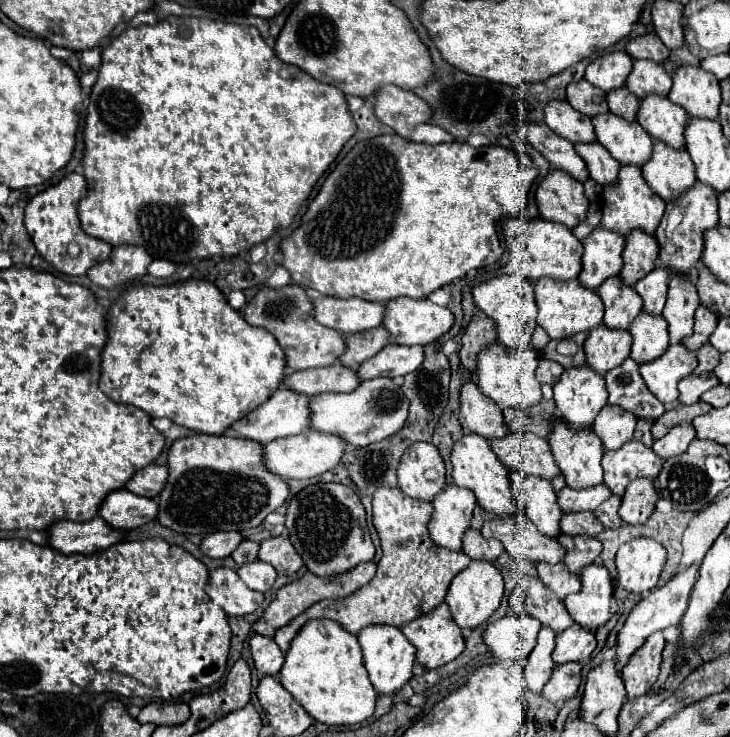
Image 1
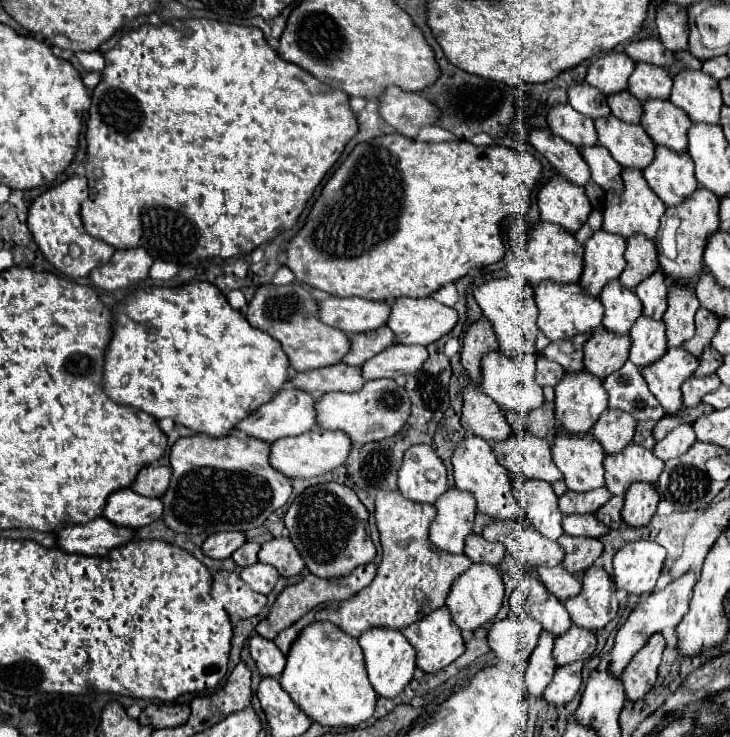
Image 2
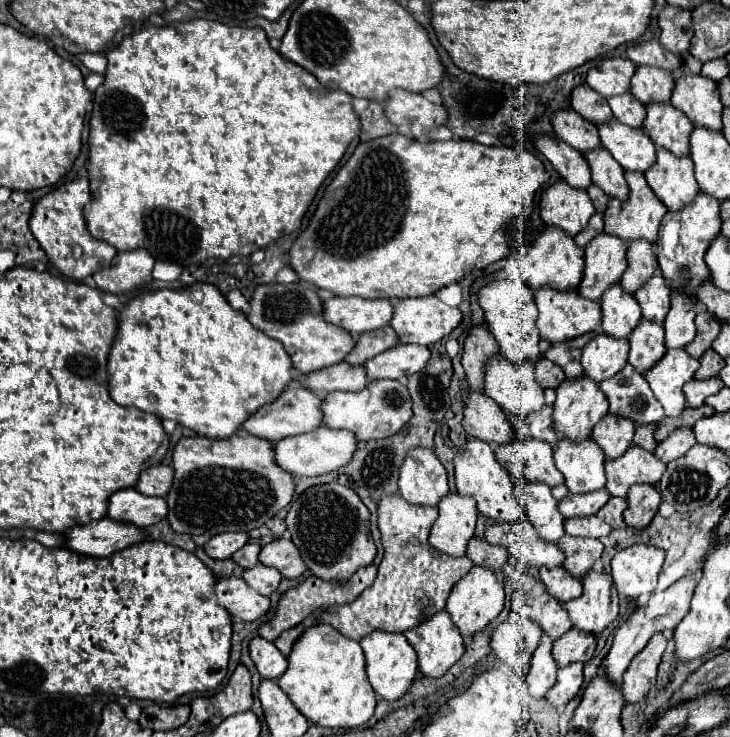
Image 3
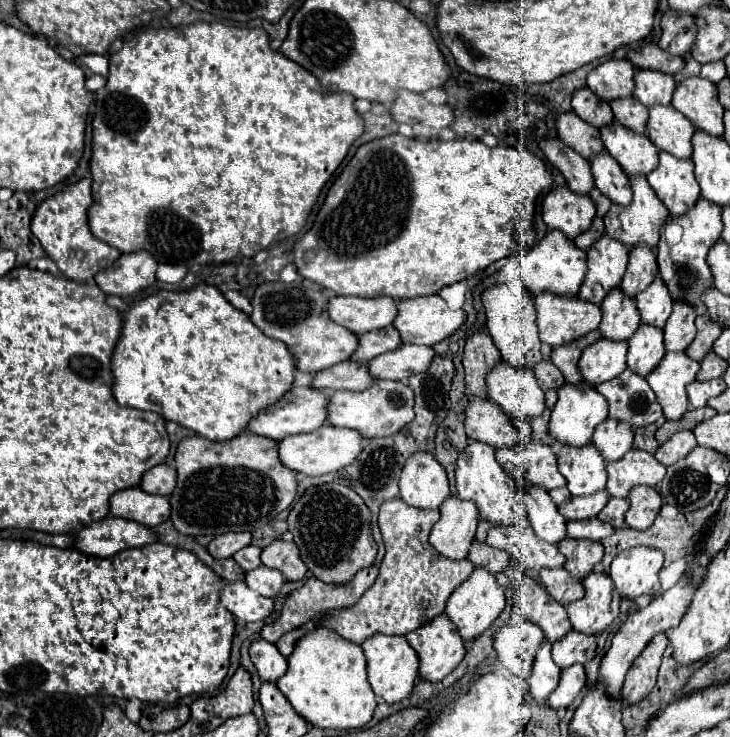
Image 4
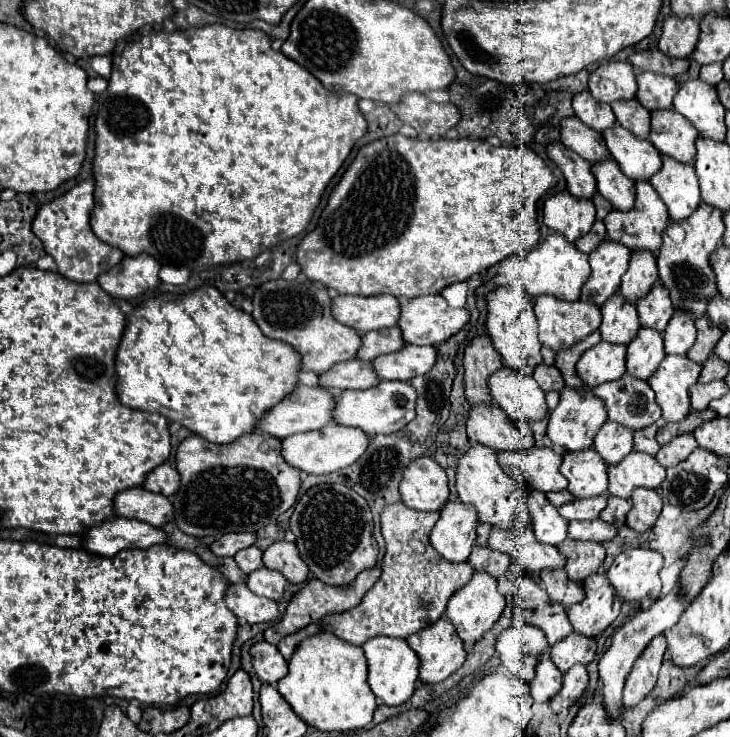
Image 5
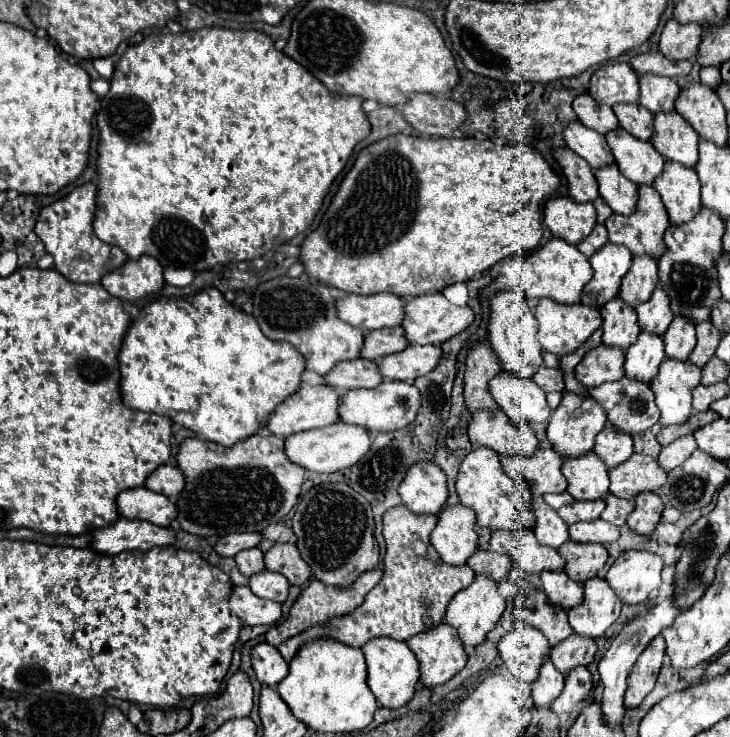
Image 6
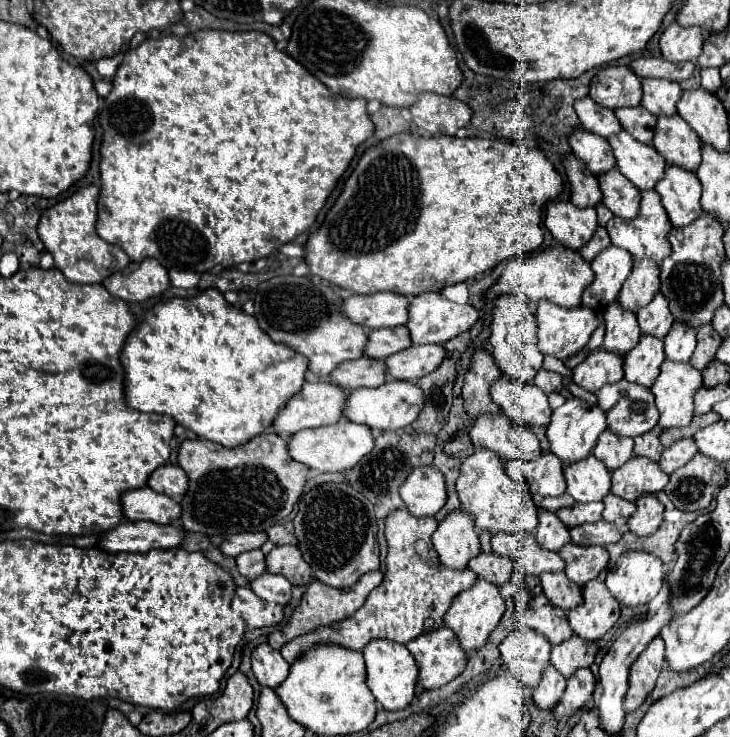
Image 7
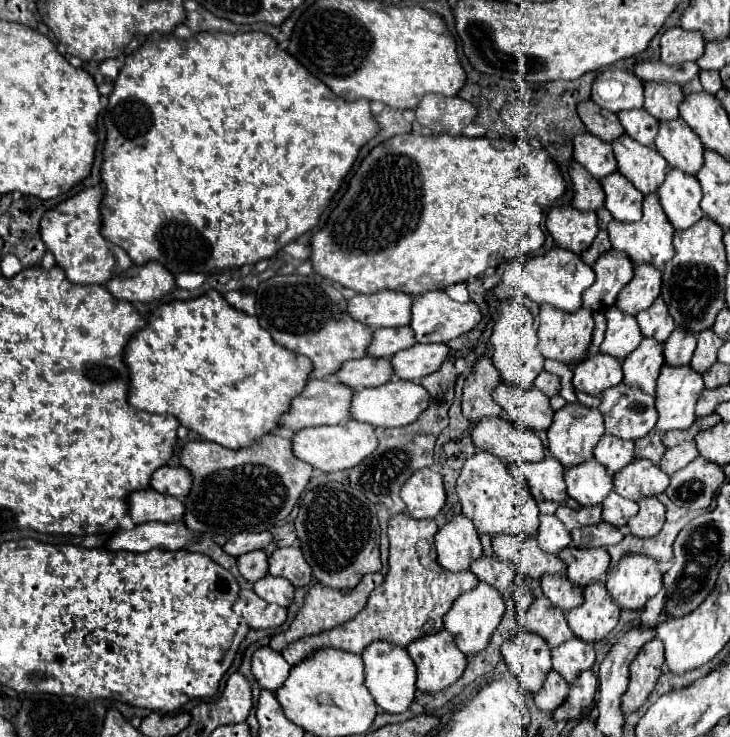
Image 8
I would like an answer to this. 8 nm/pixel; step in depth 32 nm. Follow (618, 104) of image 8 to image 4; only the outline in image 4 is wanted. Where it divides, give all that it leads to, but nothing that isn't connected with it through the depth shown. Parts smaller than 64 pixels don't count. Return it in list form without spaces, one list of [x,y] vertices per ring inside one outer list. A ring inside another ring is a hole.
[[[606,60],[590,70],[586,84],[606,102],[630,96],[634,88],[634,64],[630,60]]]

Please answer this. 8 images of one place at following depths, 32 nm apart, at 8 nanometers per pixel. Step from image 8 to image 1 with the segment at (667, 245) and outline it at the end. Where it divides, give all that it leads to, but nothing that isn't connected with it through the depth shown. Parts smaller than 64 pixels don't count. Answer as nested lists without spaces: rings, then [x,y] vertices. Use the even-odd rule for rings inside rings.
[[[634,164],[620,166],[616,182],[602,188],[602,226],[614,232],[620,232],[624,236],[636,228],[648,234],[654,234],[662,220],[664,208],[666,208],[666,202],[656,192],[650,190],[646,180],[642,178],[642,170]]]

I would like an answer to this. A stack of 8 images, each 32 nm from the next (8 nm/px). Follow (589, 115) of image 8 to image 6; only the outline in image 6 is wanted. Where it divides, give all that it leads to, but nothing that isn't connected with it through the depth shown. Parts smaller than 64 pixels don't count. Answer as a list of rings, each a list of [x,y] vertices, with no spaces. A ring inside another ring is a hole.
[[[590,94],[576,96],[572,102],[572,108],[574,108],[578,120],[586,128],[592,128],[600,134],[606,134],[606,132],[618,128],[618,120],[616,120],[612,108],[606,104],[598,104],[596,100],[592,100]]]

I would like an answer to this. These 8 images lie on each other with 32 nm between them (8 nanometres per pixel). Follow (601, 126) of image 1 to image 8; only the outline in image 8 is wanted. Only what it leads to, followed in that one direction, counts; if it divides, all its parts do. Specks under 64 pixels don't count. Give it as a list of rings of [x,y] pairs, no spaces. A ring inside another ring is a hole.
[[[628,134],[612,142],[618,172],[624,174],[642,194],[656,192],[666,176],[666,160],[652,146],[632,140]]]

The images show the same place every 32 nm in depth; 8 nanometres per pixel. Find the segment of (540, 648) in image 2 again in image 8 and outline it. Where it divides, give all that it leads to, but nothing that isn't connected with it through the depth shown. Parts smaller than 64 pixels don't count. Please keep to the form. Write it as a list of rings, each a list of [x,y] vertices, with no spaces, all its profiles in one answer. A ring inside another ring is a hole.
[[[552,668],[546,674],[544,686],[534,694],[534,702],[542,712],[550,714],[556,710],[556,706],[560,706],[560,700],[564,700],[566,692],[568,692],[568,682]]]

